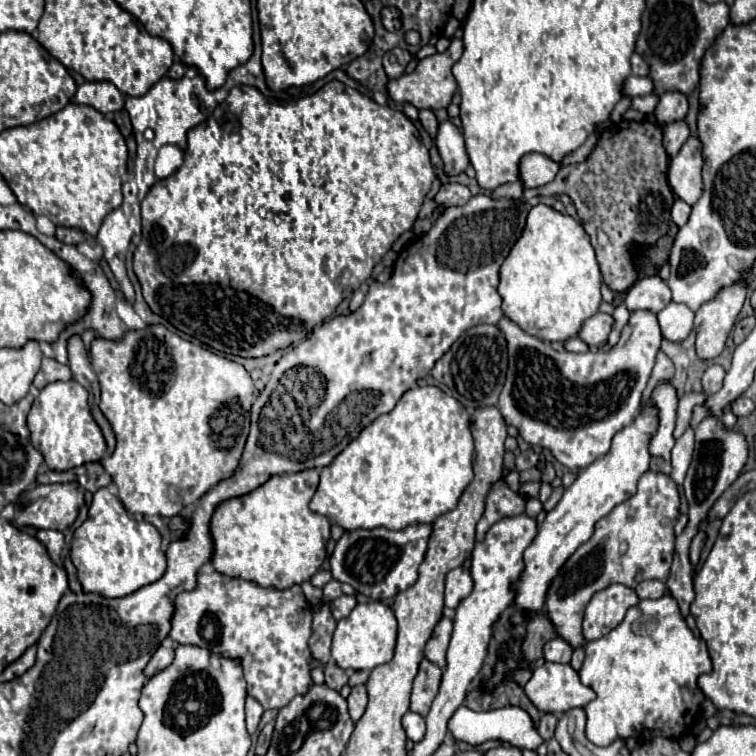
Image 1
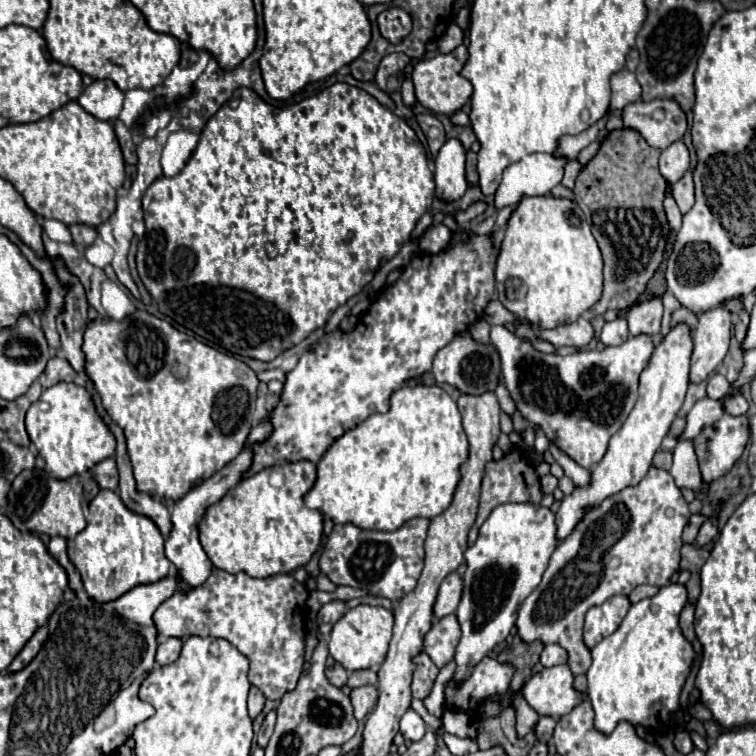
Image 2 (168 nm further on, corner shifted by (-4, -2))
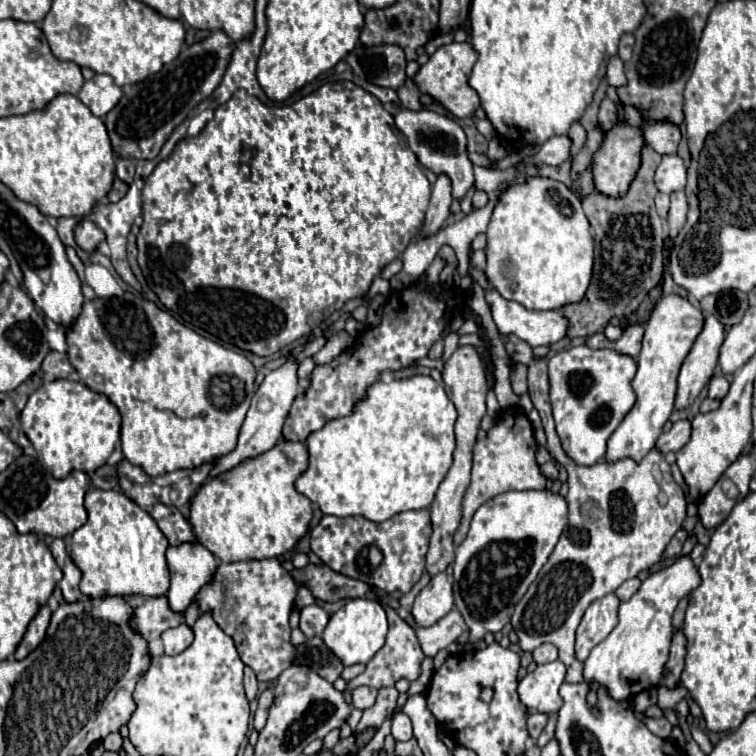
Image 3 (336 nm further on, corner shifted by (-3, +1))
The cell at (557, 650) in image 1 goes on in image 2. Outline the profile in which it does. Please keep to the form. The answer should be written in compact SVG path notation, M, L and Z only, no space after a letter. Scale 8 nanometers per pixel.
M548 644L540 656L542 666L556 666L568 662L568 652L560 644Z

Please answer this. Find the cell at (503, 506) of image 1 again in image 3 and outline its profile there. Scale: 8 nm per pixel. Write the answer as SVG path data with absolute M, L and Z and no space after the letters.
M511 407L499 413L493 427L487 431L485 439L477 439L473 445L473 471L471 471L471 483L463 497L463 517L455 531L453 543L459 545L469 531L469 523L473 513L489 499L507 493L507 491L523 491L523 489L545 489L547 479L541 475L539 465L535 461L537 453L537 441L533 435L531 421L523 413L521 407Z

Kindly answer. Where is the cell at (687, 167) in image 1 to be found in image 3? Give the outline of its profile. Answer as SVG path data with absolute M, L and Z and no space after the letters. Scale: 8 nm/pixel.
M675 191L675 193L671 193L671 209L669 209L669 215L667 215L669 237L671 239L675 239L675 235L685 225L685 217L687 217L687 197L685 197L685 191Z

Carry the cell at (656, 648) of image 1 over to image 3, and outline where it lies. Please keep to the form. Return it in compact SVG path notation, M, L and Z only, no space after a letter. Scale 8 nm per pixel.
M689 555L677 557L671 565L651 573L639 587L639 591L619 605L617 627L597 643L585 659L585 679L607 687L609 695L617 701L631 699L633 695L657 687L671 645L671 615L679 599L687 597L699 587L699 571Z

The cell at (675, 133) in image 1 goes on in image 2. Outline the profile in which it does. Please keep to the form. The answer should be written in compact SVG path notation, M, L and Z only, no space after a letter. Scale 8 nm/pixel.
M682 140L672 142L662 154L660 154L660 172L662 176L674 184L682 174L688 170L690 158L688 158L688 148Z

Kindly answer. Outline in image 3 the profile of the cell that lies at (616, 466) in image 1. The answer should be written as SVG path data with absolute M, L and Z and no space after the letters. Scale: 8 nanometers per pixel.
M669 293L659 299L655 309L651 311L649 321L645 323L643 347L637 359L637 375L633 379L633 389L637 393L637 403L625 415L621 425L607 441L607 461L619 461L623 457L631 457L641 461L653 447L657 437L663 431L665 421L673 413L673 401L677 391L677 375L683 359L693 347L697 335L703 329L703 313L691 305L689 299Z

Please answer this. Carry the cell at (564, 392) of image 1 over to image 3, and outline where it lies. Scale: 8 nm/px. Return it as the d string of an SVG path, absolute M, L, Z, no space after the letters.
M577 345L549 359L549 383L555 429L565 455L575 465L595 465L605 457L607 439L619 427L623 417L635 405L631 381L637 363L629 355L619 355L613 349L593 351L587 345Z

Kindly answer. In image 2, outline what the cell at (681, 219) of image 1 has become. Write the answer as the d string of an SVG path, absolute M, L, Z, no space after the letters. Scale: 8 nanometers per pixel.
M670 194L664 200L664 208L666 208L666 216L668 216L670 226L674 230L680 230L680 226L682 226L682 214L680 214L680 208L676 206L676 202L674 202L674 198Z

